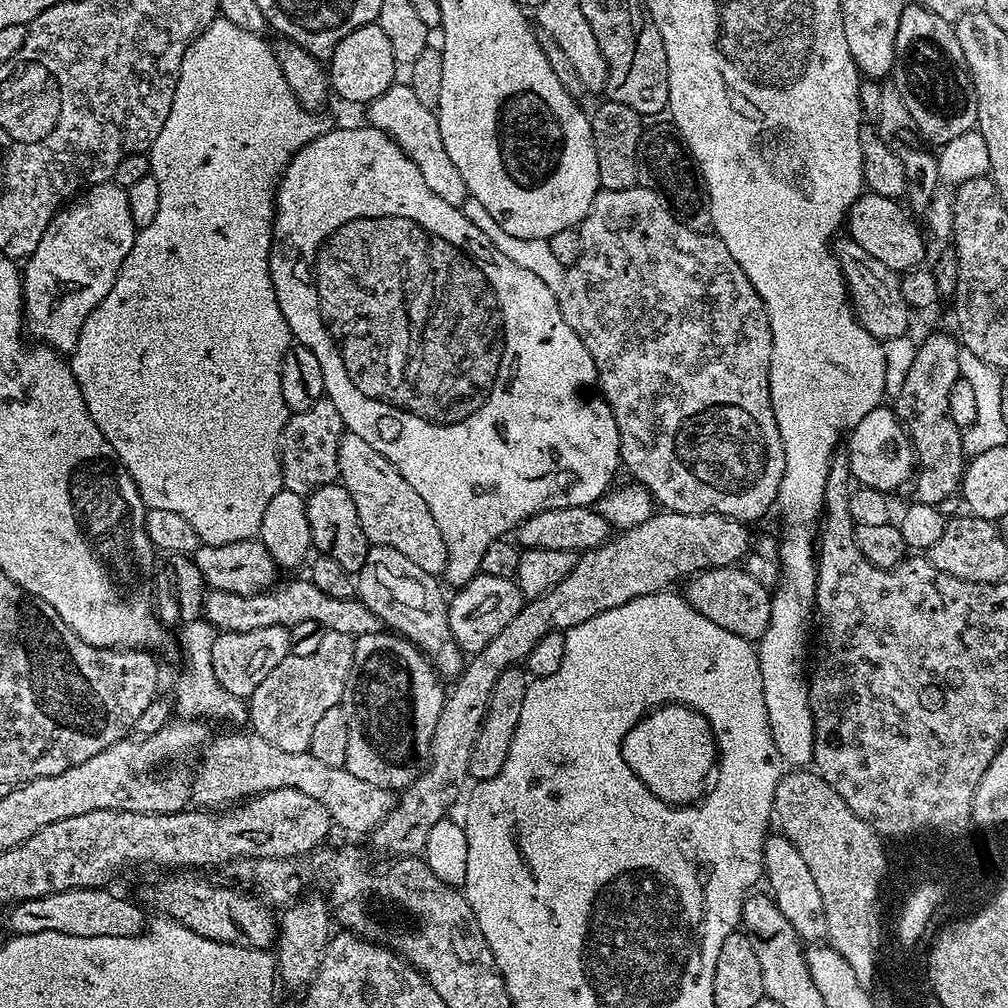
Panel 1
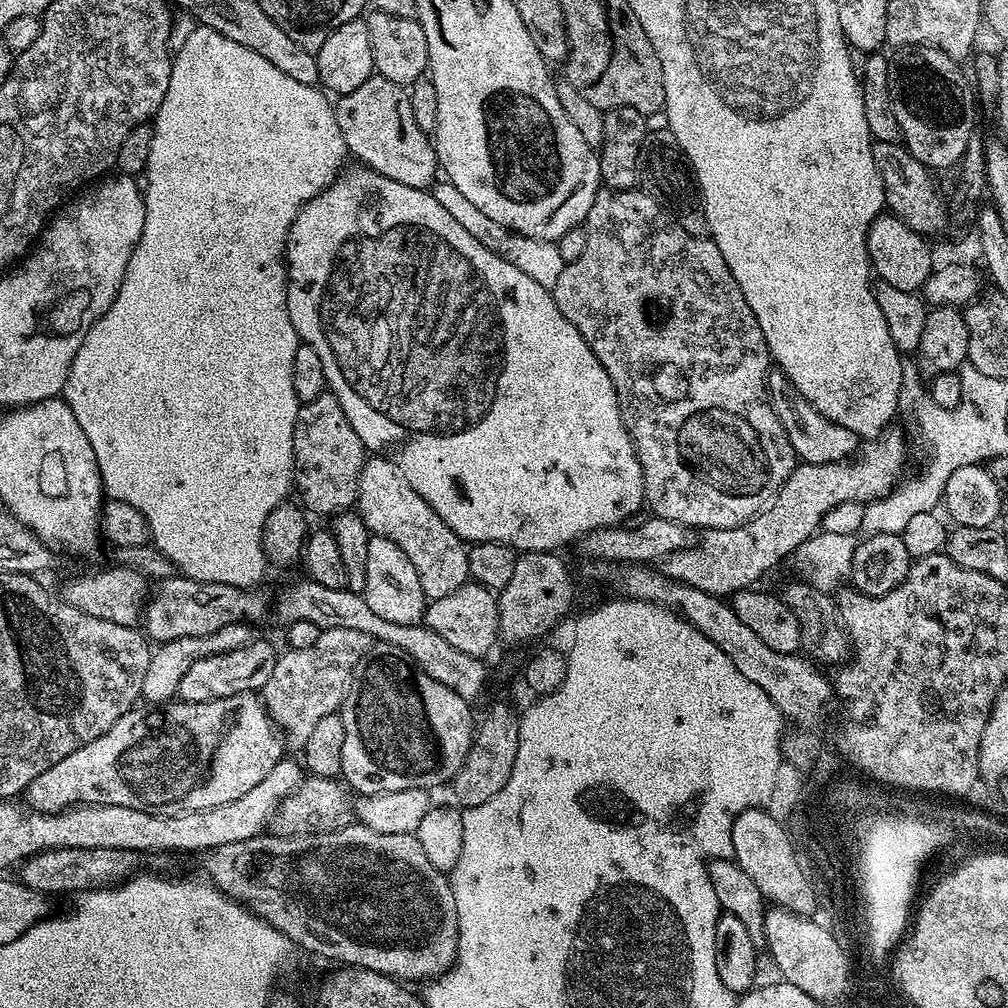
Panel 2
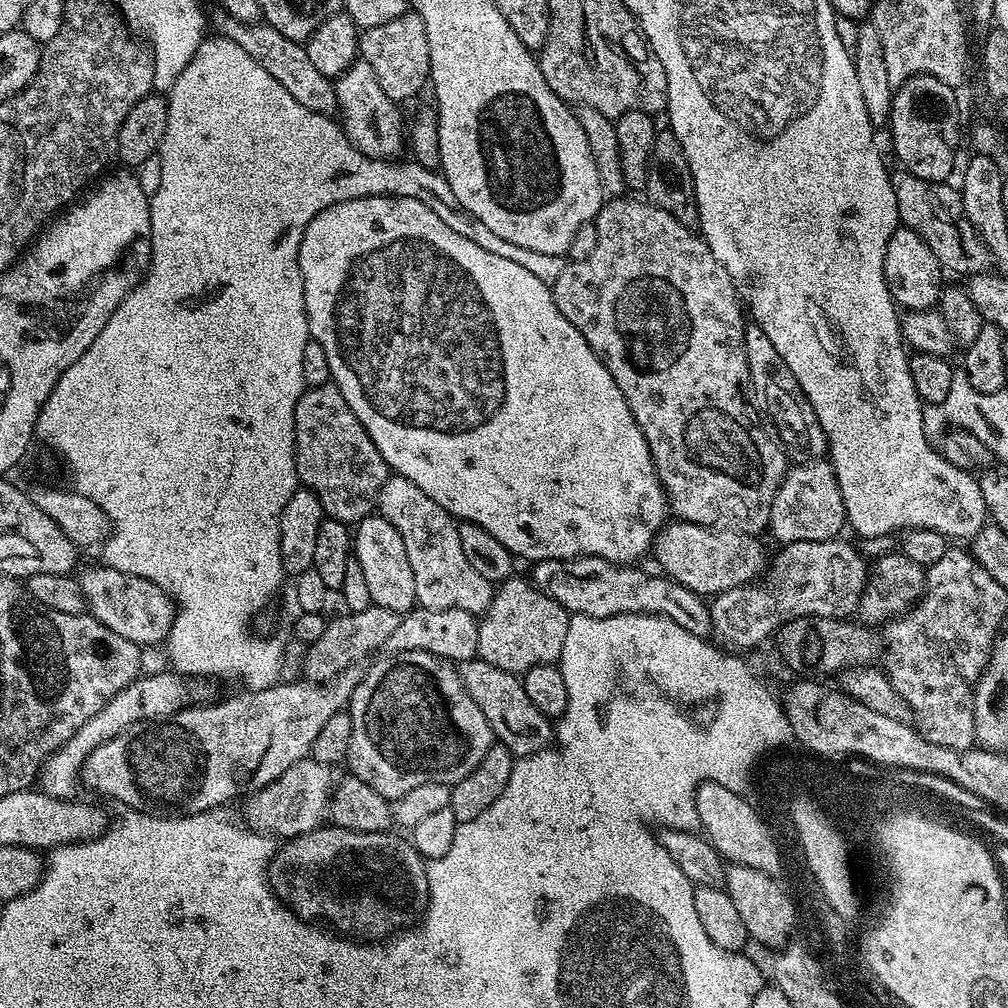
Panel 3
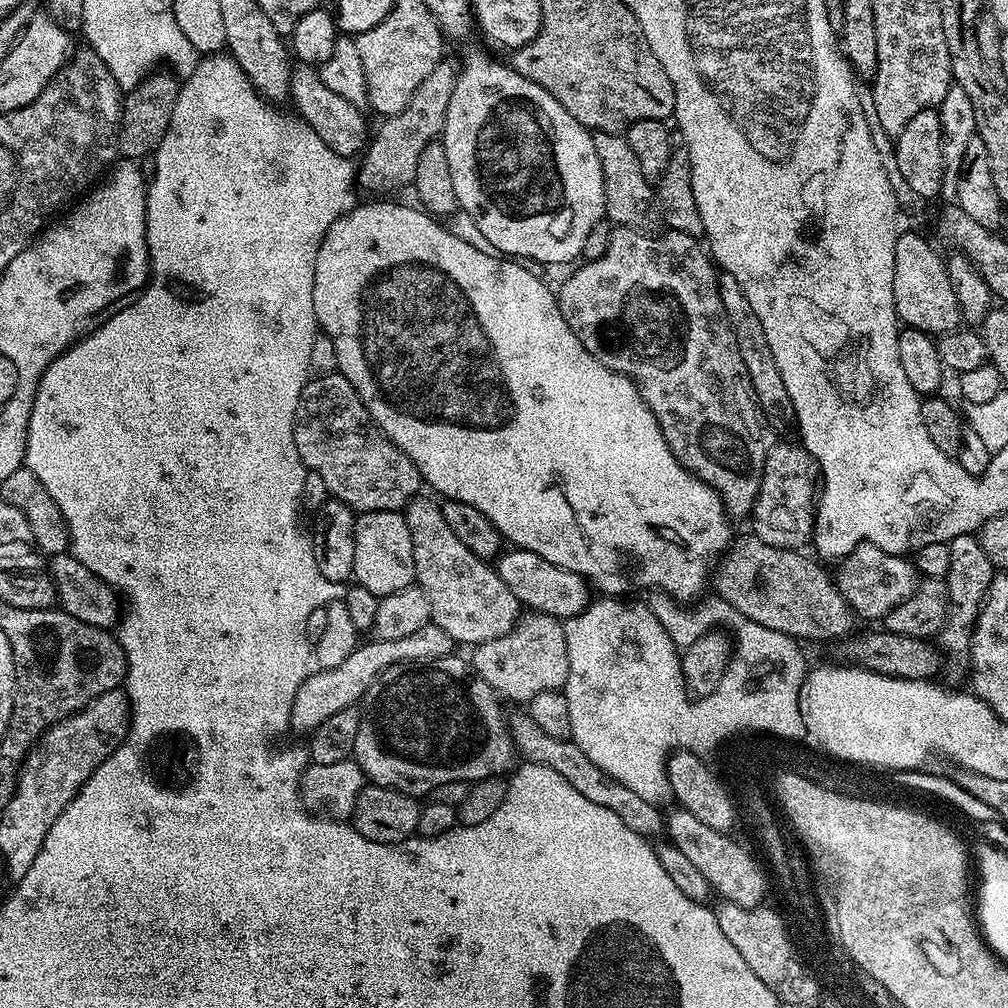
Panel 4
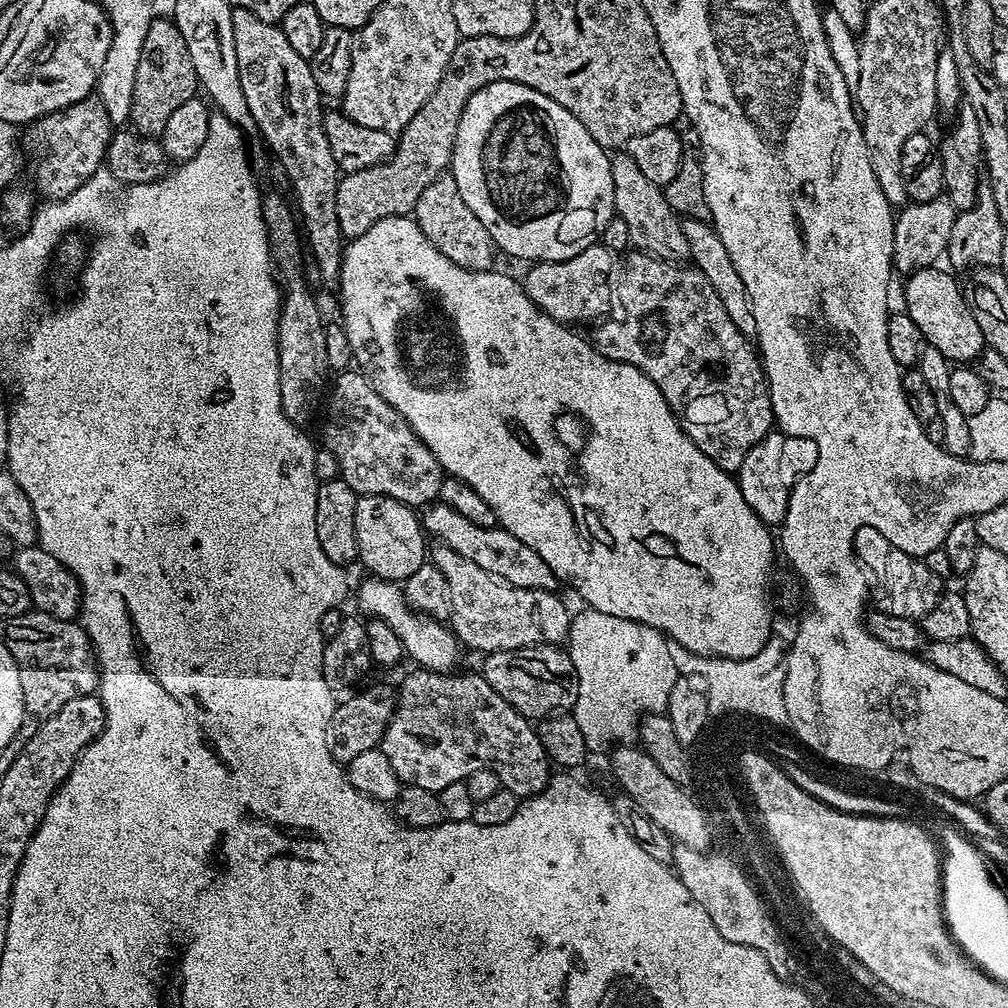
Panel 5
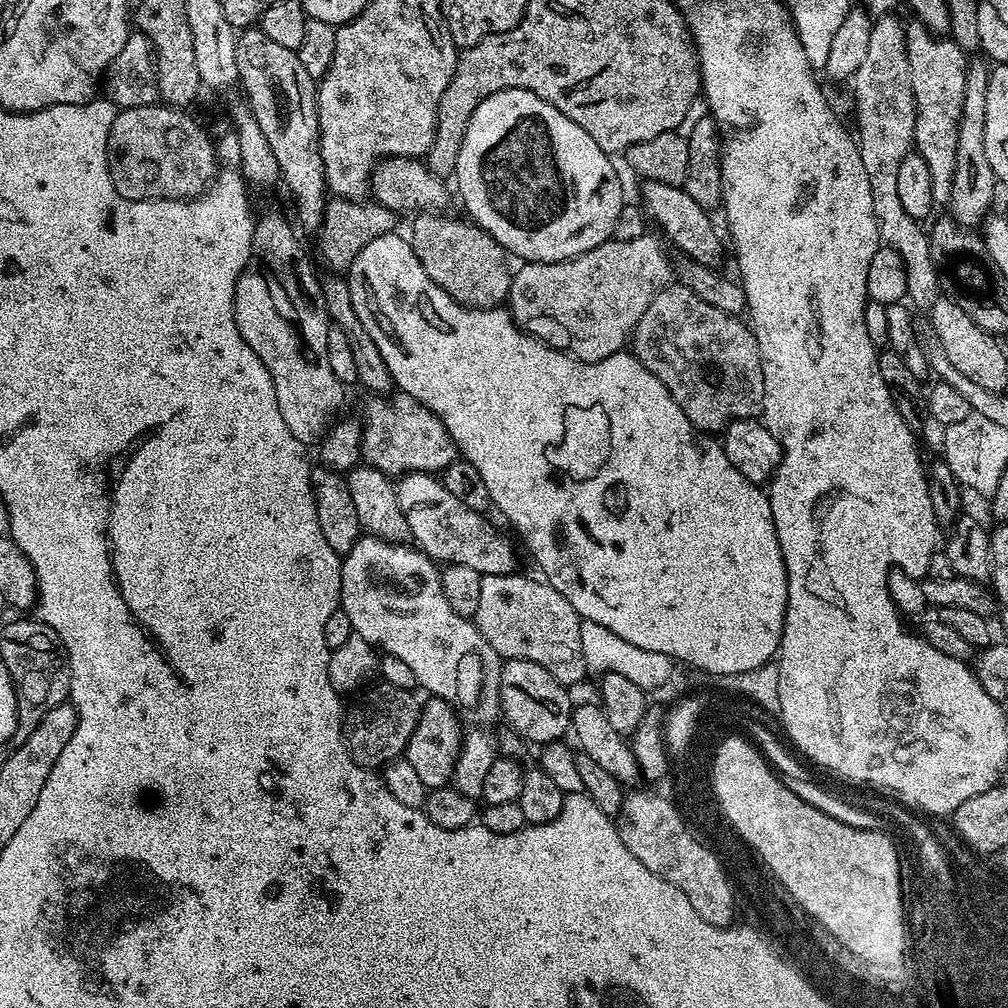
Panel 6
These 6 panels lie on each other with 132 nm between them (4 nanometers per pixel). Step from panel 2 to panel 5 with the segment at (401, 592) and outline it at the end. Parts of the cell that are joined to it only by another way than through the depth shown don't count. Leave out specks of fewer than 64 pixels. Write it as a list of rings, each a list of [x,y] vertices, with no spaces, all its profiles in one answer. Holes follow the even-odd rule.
[[[357,496],[354,506],[354,534],[358,534],[358,560],[378,580],[403,582],[426,563],[422,527],[417,509],[385,496]]]

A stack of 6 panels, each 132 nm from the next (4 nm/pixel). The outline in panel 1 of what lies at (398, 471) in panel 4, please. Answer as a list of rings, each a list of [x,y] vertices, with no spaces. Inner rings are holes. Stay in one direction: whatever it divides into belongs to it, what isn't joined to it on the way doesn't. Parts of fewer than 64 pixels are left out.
[[[327,398],[314,402],[310,410],[293,412],[288,417],[280,439],[280,469],[284,487],[294,494],[307,497],[314,490],[337,483],[338,446],[345,434],[345,426],[334,402]]]

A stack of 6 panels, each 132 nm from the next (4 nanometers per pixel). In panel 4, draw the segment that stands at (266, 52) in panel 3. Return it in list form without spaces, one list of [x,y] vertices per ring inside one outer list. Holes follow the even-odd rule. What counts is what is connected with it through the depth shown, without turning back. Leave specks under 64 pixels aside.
[[[297,63],[293,67],[289,95],[290,104],[296,107],[295,115],[307,124],[310,130],[314,130],[314,134],[318,134],[318,138],[322,138],[322,142],[326,142],[326,146],[334,150],[334,154],[355,157],[363,153],[370,139],[370,127],[368,128],[364,121],[365,113],[346,102],[346,98],[334,94],[334,90],[329,90],[313,65]]]

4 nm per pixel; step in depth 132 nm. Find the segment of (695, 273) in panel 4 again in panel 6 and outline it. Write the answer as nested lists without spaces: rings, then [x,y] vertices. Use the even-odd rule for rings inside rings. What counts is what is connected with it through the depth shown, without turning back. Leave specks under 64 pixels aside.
[[[679,282],[652,299],[630,337],[630,351],[670,390],[697,433],[723,433],[732,420],[746,420],[761,411],[762,358],[751,327],[739,315],[710,306]]]

